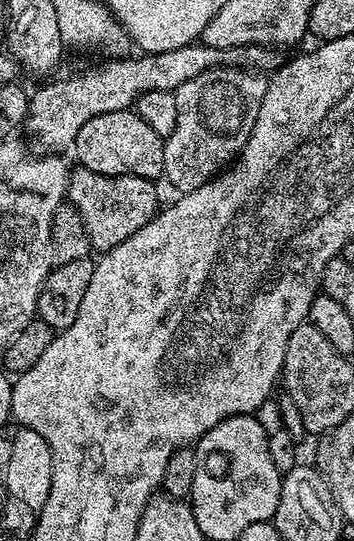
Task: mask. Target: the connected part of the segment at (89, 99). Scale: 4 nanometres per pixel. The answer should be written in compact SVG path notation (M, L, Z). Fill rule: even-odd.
M190 44L183 48L171 48L167 52L158 54L142 53L141 58L132 56L117 56L114 62L105 62L94 70L85 70L82 74L73 74L70 78L61 78L58 82L49 82L41 86L37 91L32 91L29 100L29 116L27 119L27 130L29 134L42 146L45 152L65 152L69 150L74 140L79 136L79 128L87 124L95 116L103 116L107 112L130 109L136 103L137 97L143 92L152 90L171 90L176 92L187 80L199 76L199 72L213 70L216 66L236 66L242 70L254 72L276 72L285 65L286 55L281 55L280 49L271 46L256 46L255 44L238 44L227 48L215 48L204 44Z

